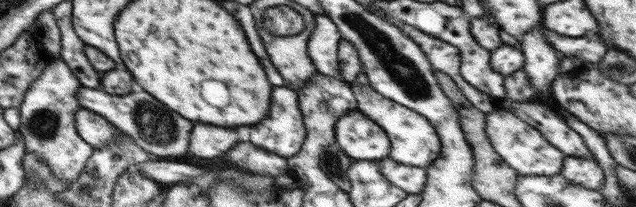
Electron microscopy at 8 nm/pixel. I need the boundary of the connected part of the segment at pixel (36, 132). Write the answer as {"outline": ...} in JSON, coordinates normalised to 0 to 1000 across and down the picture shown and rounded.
{"outline":[[[94,275],[80,285],[79,309],[41,440],[30,517],[31,599],[27,647],[41,739],[55,739],[86,855],[110,884],[127,845],[148,725],[121,643],[118,614],[116,546],[127,522],[119,473],[124,415],[126,391]]]}

